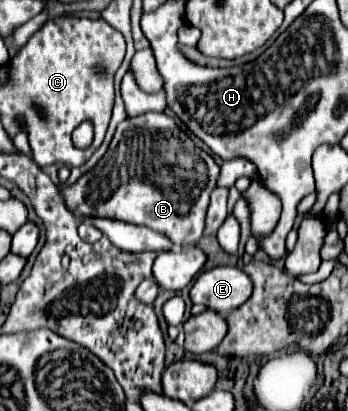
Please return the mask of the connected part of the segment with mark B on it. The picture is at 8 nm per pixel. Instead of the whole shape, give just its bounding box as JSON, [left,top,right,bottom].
[60,113,220,245]

